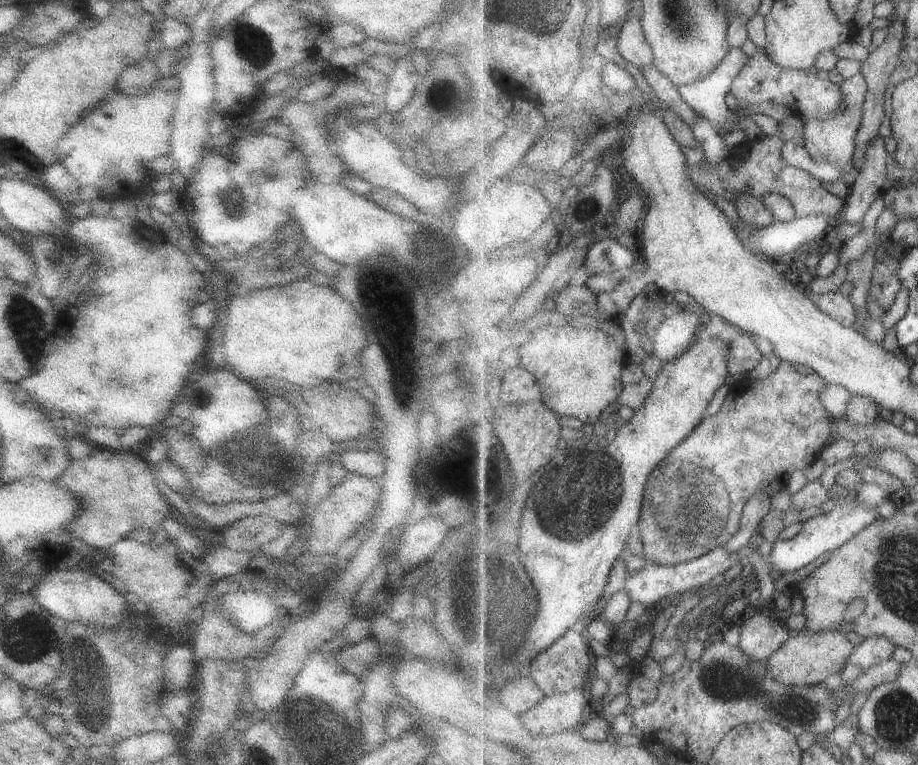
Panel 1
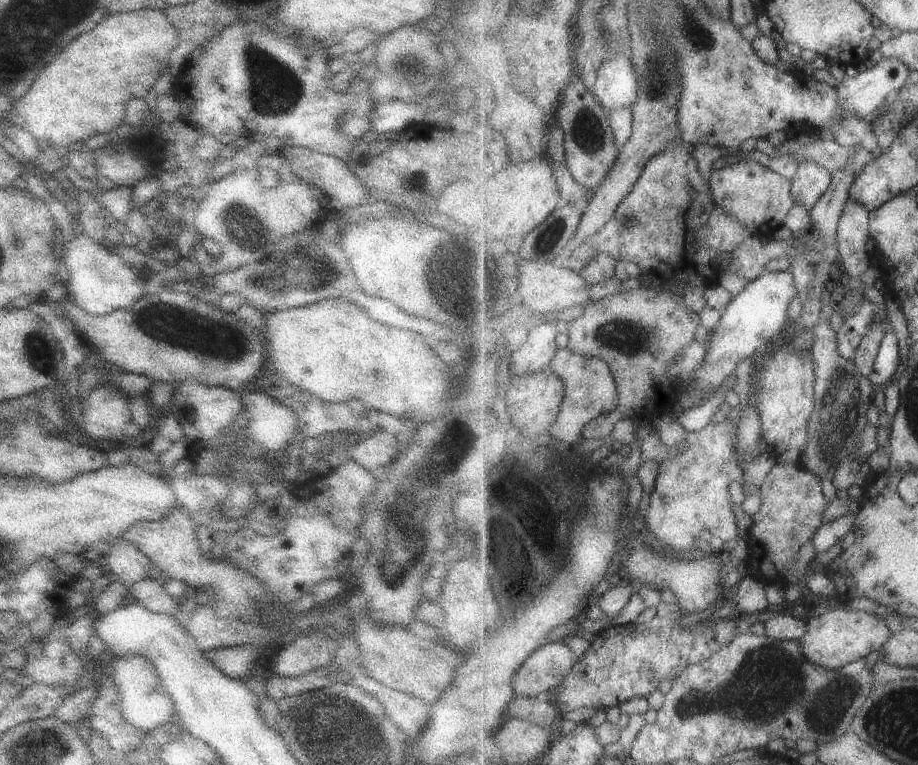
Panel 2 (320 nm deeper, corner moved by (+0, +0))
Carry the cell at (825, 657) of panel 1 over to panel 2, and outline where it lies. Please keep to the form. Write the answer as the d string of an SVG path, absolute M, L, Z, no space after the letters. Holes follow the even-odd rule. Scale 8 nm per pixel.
M840 604L808 621L807 632L800 638L804 655L815 664L827 669L837 670L842 666L861 661L871 652L875 652L885 645L891 638L891 630L887 624L875 613L865 611L850 611Z

